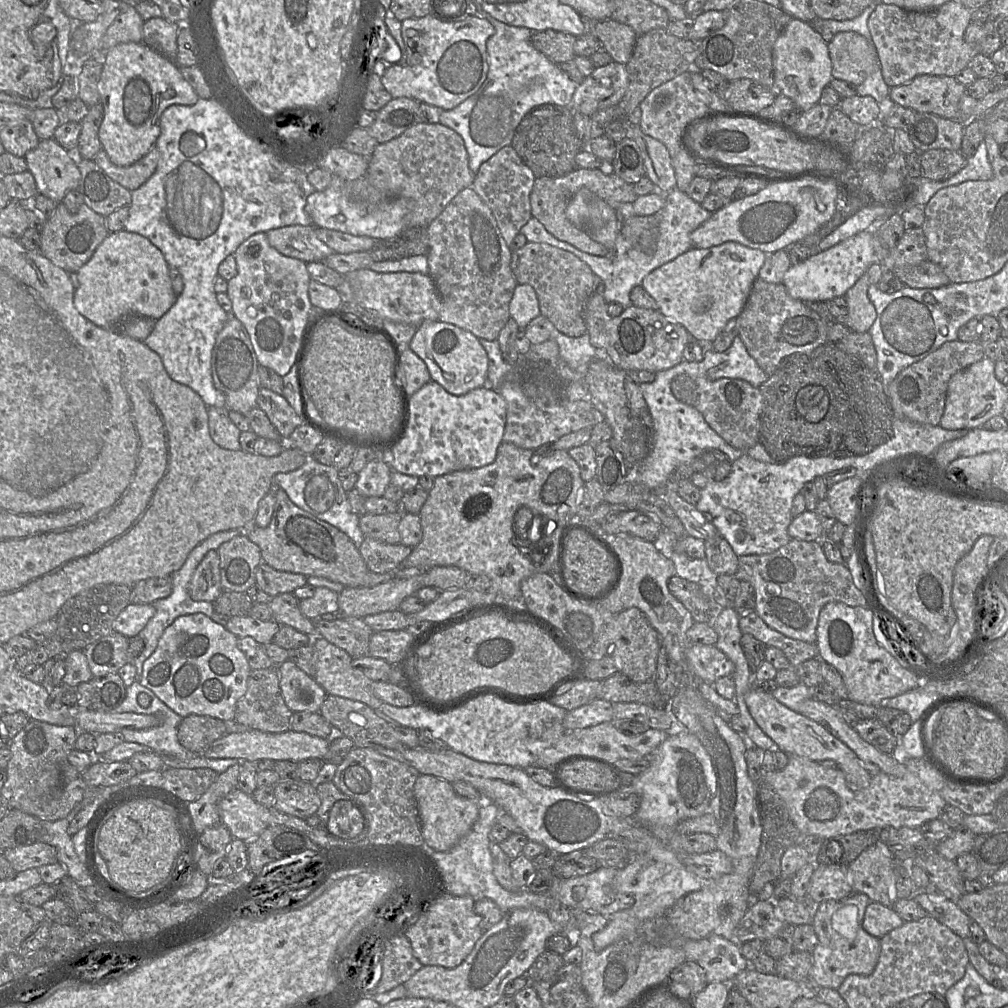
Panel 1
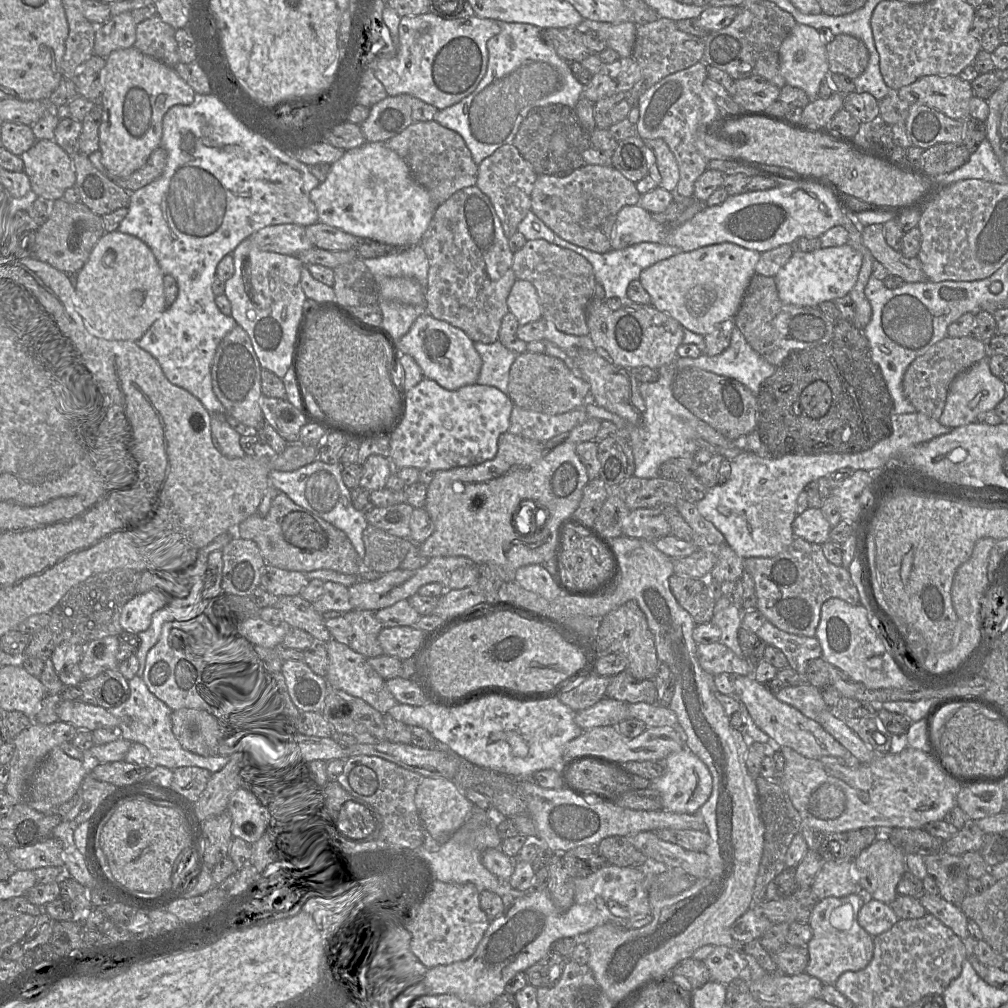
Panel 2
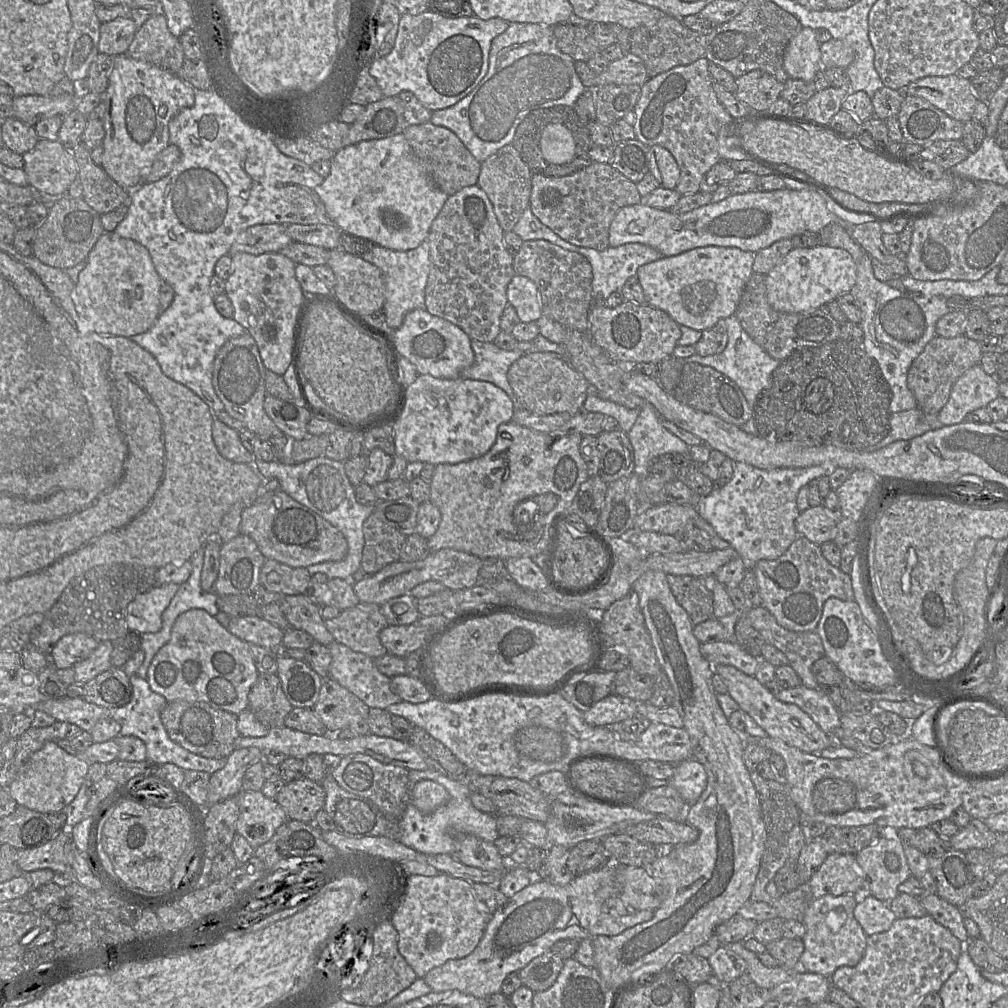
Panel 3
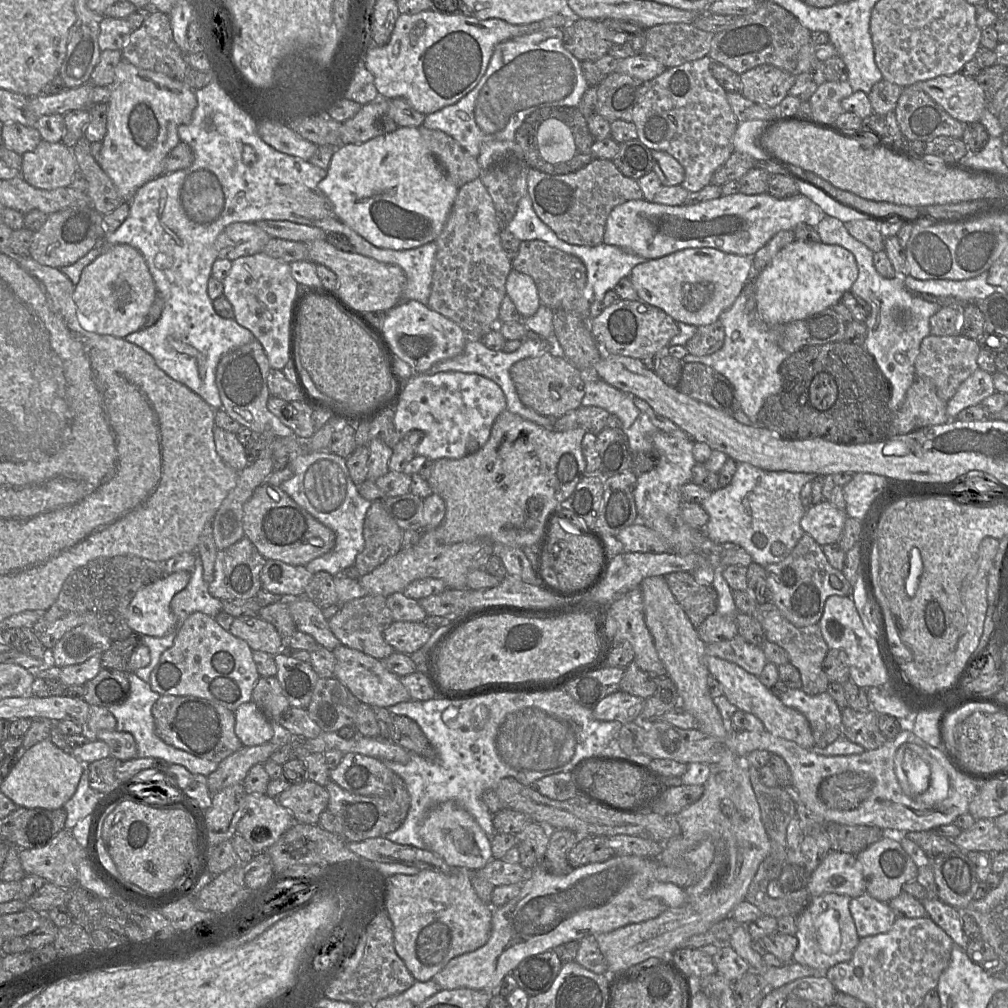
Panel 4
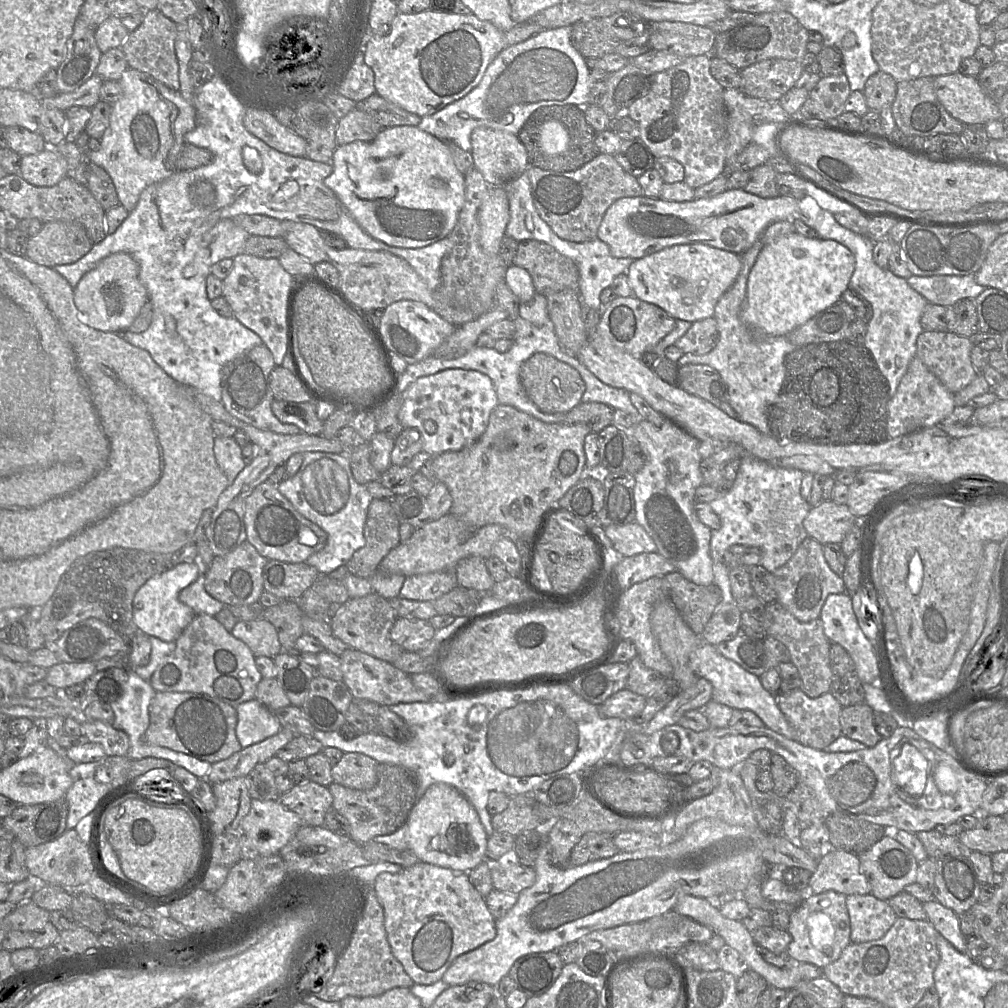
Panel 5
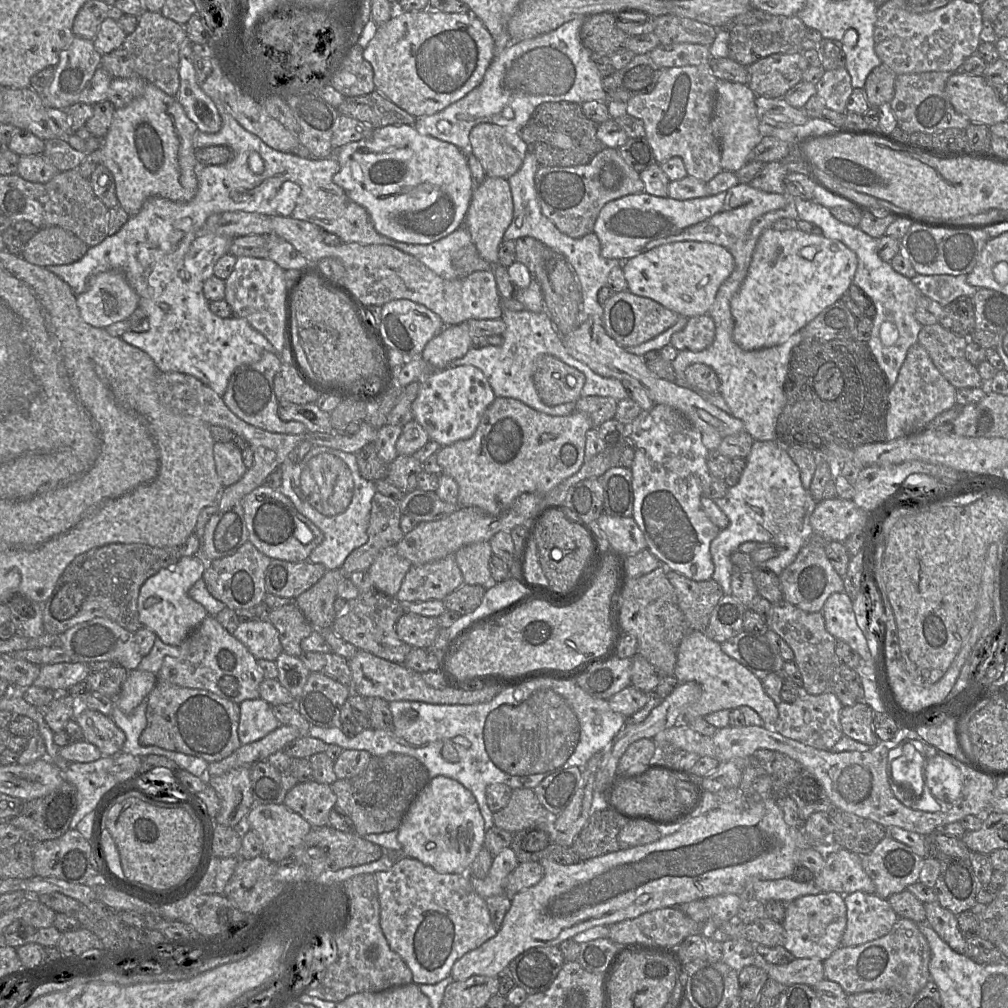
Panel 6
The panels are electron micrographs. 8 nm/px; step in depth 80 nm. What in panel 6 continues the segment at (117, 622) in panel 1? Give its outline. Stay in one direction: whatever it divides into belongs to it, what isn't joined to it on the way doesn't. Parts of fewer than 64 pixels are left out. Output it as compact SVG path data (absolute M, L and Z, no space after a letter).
M200 556L181 557L173 567L159 570L141 586L138 596L138 614L142 627L152 630L159 639L171 646L179 646L186 637L208 616L206 609L188 595L189 589L207 568Z

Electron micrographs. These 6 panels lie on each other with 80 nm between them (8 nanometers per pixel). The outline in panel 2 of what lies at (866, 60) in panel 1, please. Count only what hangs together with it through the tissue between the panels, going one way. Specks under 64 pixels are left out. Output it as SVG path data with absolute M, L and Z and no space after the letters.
M839 34L825 47L830 73L842 74L854 80L865 71L869 52L861 40L848 34Z

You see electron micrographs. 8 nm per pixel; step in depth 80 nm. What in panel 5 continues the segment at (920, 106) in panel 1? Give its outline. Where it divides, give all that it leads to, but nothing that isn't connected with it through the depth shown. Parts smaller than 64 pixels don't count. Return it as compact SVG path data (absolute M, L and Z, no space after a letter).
M960 72L936 76L934 90L947 112L965 125L1002 120L998 103L986 94L977 77Z

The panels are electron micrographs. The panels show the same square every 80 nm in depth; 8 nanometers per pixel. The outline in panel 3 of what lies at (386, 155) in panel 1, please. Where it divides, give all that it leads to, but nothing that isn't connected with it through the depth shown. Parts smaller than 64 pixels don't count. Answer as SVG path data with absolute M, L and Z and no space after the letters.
M429 121L423 124L409 125L403 131L403 135L414 153L428 167L436 184L449 196L456 194L464 187L478 184L482 163L471 154L457 135L448 128L434 125Z

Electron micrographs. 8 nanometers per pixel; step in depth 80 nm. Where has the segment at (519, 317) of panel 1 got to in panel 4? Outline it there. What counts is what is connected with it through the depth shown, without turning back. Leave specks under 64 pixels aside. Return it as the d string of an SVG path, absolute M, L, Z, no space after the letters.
M512 269L510 274L508 275L506 282L506 291L507 295L515 304L517 310L522 316L522 322L524 318L528 318L533 316L542 305L539 297L537 286L533 280L533 278L524 273L518 272L515 269Z

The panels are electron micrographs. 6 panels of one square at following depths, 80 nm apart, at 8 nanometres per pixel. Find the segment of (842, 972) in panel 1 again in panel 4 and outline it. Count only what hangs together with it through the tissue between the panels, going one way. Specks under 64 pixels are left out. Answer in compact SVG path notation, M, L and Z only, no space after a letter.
M835 893L822 894L810 899L806 908L796 916L797 931L795 937L798 946L792 960L807 965L820 973L832 966L849 961L859 943L854 920L849 910L851 897Z

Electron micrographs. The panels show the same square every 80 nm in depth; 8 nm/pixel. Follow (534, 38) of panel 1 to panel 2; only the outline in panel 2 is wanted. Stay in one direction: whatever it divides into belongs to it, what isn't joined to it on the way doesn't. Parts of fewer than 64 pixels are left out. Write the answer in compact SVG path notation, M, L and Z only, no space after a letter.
M549 28L541 30L543 42L567 62L581 62L592 53L584 44L583 33L577 28Z

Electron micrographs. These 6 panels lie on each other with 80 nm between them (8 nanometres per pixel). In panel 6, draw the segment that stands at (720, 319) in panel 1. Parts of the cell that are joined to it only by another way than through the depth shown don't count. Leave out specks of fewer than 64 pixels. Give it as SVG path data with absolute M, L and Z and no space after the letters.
M676 241L660 245L633 258L621 266L628 291L650 298L680 316L707 314L720 286L735 269L731 252L720 245L701 241Z

